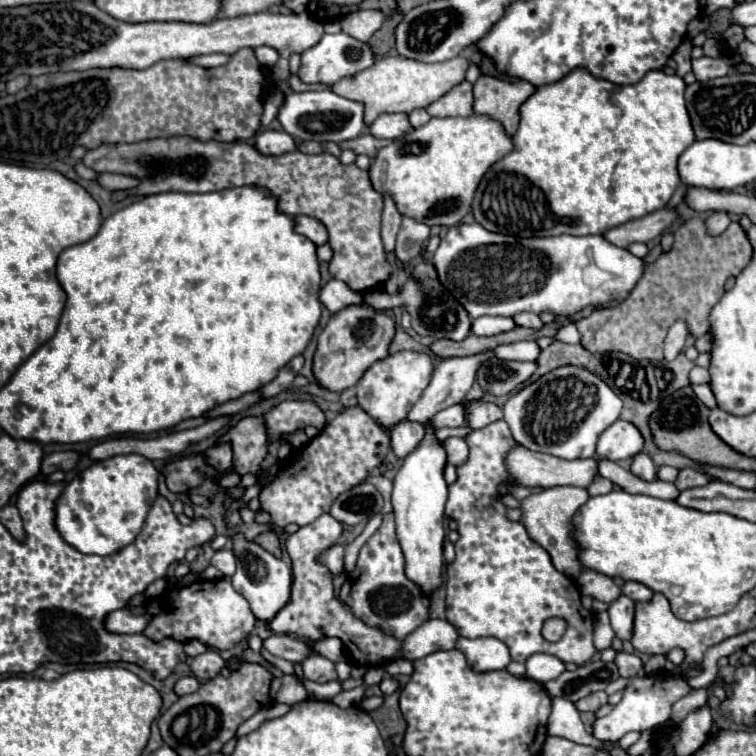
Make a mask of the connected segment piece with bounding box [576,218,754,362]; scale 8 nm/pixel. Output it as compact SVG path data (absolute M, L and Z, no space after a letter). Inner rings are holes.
M700 218L684 222L674 232L672 250L646 268L638 286L622 304L592 312L588 318L576 322L582 332L582 346L590 352L622 352L636 360L660 362L664 358L662 342L676 320L684 320L694 338L708 332L708 312L722 298L724 282L746 268L752 252L752 244L738 220L720 236L708 236L704 220Z

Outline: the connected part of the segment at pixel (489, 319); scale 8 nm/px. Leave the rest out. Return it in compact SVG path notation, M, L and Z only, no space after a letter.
M482 316L472 322L472 332L478 336L494 336L494 334L510 332L514 328L516 328L514 320L504 316Z

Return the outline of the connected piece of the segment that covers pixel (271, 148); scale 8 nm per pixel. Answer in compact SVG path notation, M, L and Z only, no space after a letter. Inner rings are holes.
M264 130L256 136L256 148L262 154L284 154L296 148L294 138L284 130Z

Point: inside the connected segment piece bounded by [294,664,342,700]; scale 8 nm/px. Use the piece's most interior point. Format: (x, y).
(320, 691)

